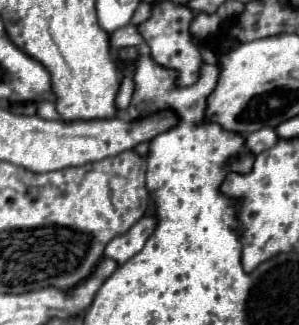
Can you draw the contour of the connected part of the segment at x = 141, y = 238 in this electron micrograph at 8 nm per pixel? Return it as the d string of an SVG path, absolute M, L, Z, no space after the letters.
M143 217L139 219L125 235L115 237L107 249L105 249L105 257L115 259L119 265L123 265L127 259L131 259L133 255L137 255L145 241L151 237L151 233L157 227L157 219L155 217Z

